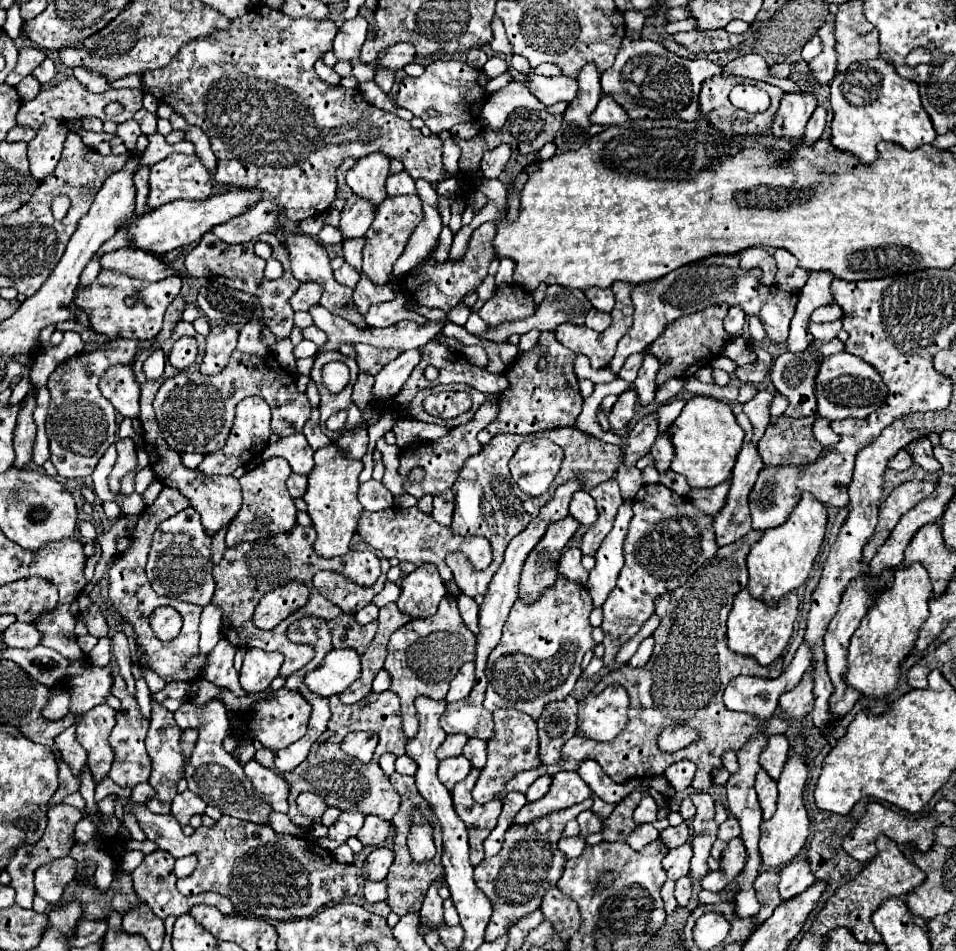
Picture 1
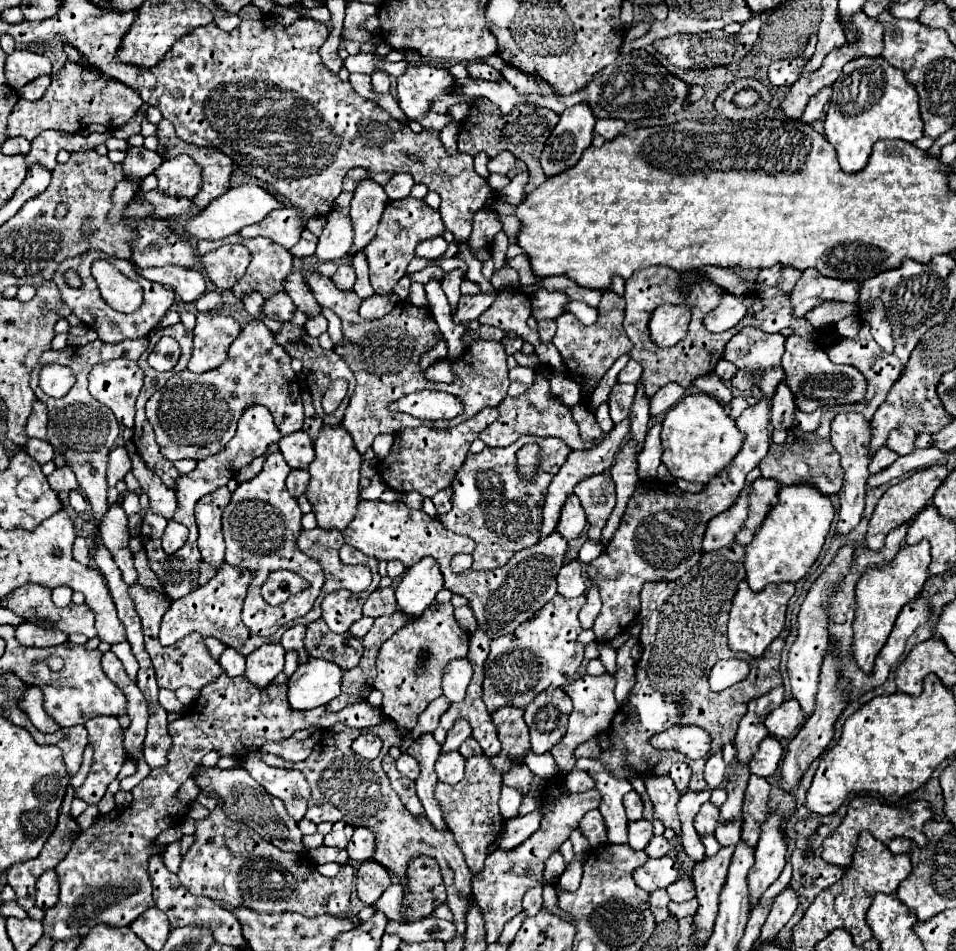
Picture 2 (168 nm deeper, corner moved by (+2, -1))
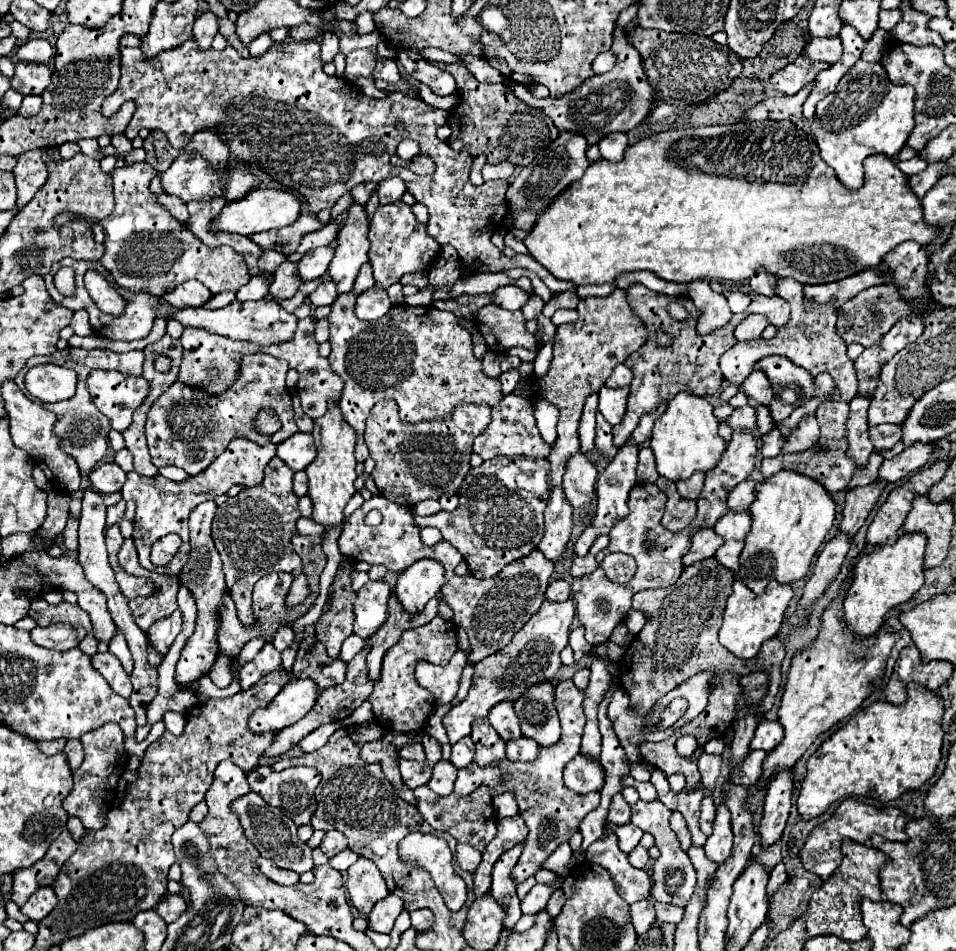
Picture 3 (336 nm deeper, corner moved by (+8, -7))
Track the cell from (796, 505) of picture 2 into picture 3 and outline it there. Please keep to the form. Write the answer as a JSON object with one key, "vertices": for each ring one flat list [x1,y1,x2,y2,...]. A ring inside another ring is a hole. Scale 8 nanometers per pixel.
{"vertices":[[780,470,780,472,776,472,776,476,766,478,766,480,756,484,756,498,750,504,748,510,750,510,750,516,752,516,752,530,746,536,746,544,744,544,744,550,740,554,738,578,752,592,762,594,764,588,768,586,768,582,772,582,772,580,792,584,792,582,806,576,816,550,820,548,828,530,832,528,834,514,836,514,836,504,834,504,832,496,828,494,828,490,824,490,824,486,820,482,810,480,808,476,796,474,792,470]]}

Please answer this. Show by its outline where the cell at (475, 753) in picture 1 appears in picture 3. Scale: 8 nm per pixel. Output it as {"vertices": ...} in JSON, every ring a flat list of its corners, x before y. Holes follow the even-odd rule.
{"vertices":[[462,738,456,744,452,744,452,764,456,768,464,768,474,758,474,744,470,738]]}

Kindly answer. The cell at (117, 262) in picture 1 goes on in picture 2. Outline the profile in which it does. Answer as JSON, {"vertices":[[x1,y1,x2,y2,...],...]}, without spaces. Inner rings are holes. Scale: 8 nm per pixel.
{"vertices":[[164,266,164,268,136,268,140,276,150,282,158,282,164,286,172,286,180,300,194,302,204,294,206,282,204,276,196,270,182,266]]}

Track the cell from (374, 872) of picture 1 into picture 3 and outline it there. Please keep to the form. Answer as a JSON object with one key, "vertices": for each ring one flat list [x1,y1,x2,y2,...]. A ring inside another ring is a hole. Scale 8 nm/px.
{"vertices":[[358,858,350,868,348,868,348,880,346,888,350,894,352,904,364,912,364,916,372,910,372,906,388,896,386,882,380,876,380,870,376,868,374,862,368,858]]}

